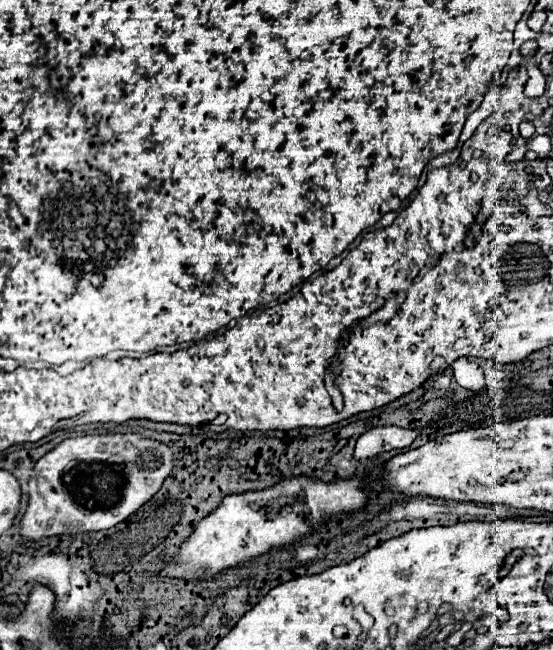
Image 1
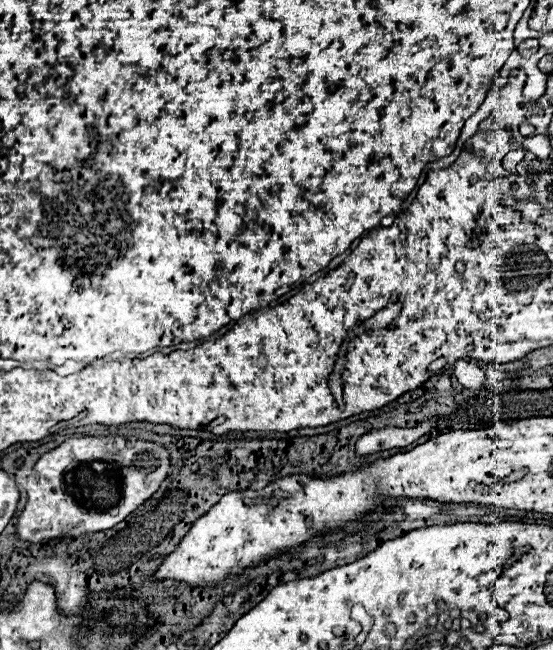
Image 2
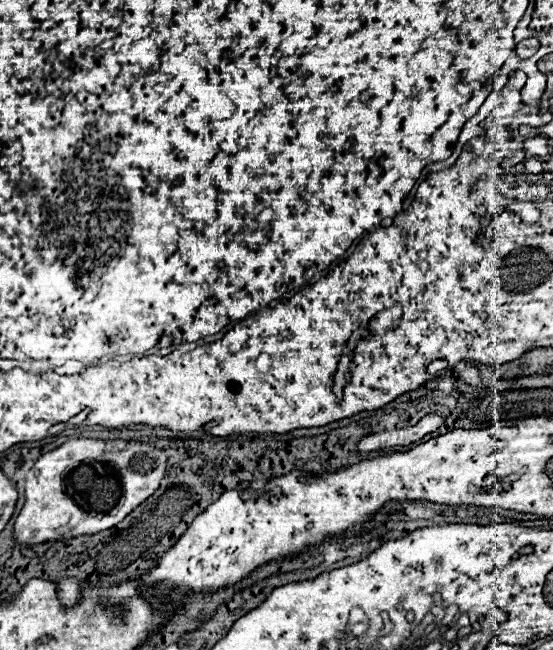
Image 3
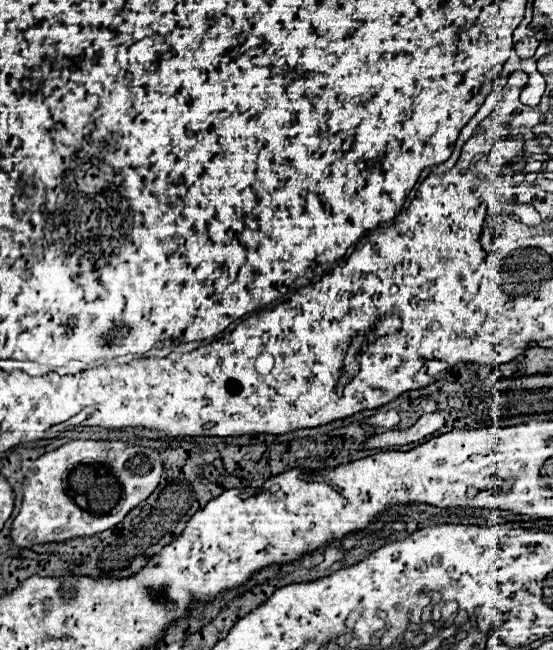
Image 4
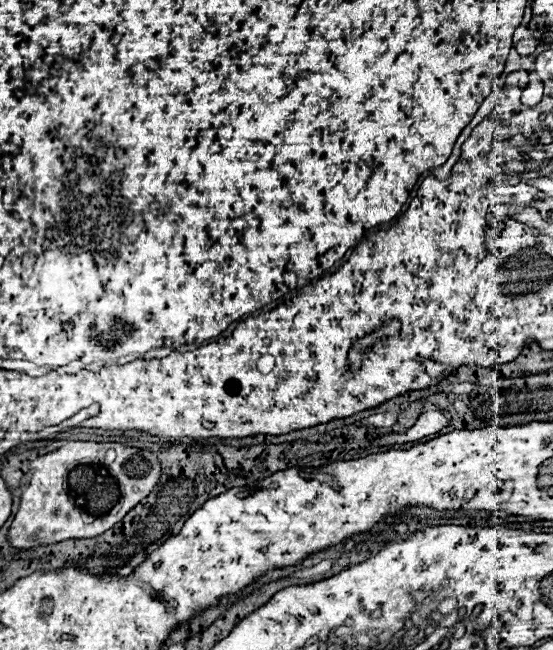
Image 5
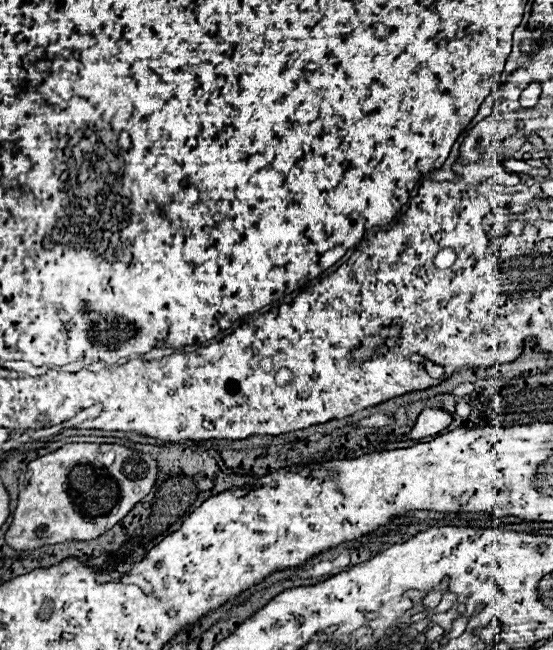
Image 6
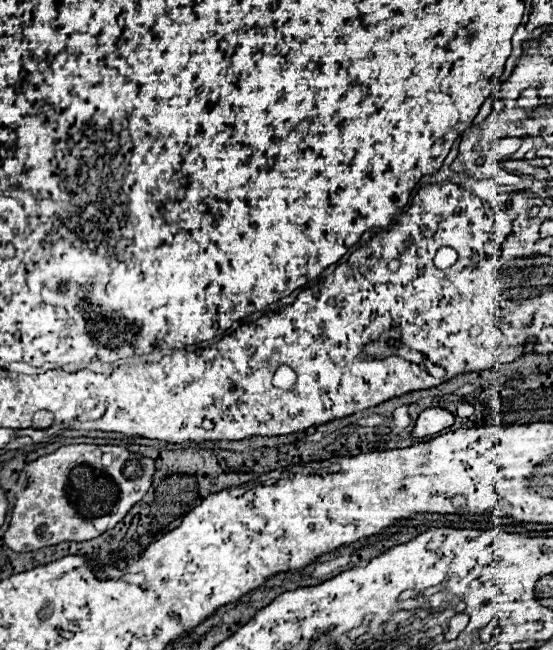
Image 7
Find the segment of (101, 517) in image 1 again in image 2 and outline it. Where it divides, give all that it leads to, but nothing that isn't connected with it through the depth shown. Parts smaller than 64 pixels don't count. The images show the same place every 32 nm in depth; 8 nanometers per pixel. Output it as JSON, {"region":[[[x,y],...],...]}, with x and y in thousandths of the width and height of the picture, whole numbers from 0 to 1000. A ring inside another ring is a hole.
{"region":[[[127,674],[83,695],[58,720],[47,745],[51,772],[33,797],[29,825],[40,834],[184,818],[260,775],[304,732],[304,692],[246,674]]]}

